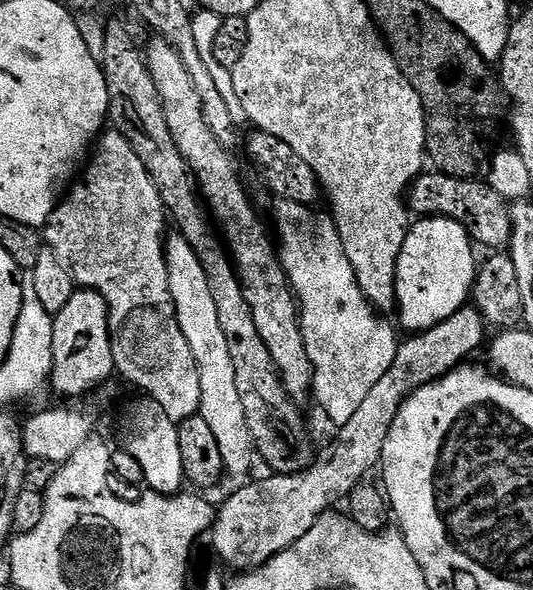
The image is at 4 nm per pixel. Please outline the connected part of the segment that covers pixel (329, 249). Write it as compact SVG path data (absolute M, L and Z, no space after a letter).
M286 198L275 203L279 222L298 227L300 234L300 248L282 248L279 262L299 303L302 335L314 366L312 394L315 403L341 427L352 420L373 385L391 368L399 339L364 297L333 219L324 212L313 216L313 211Z

